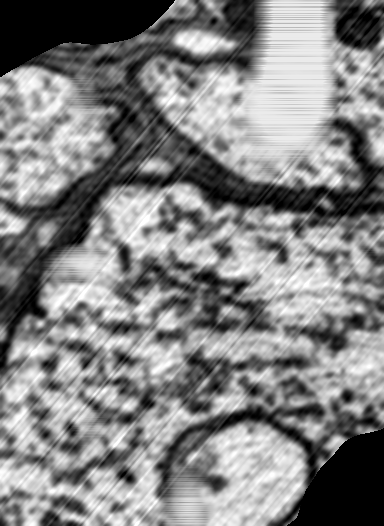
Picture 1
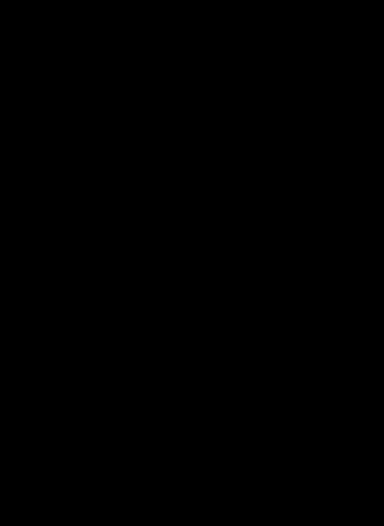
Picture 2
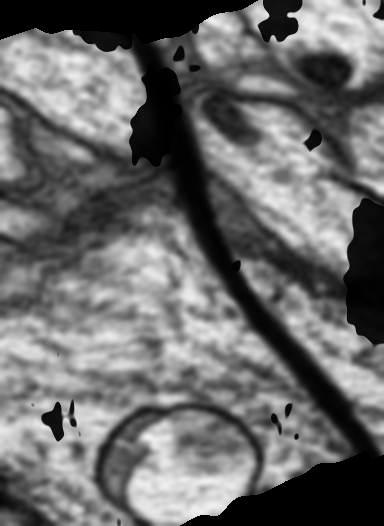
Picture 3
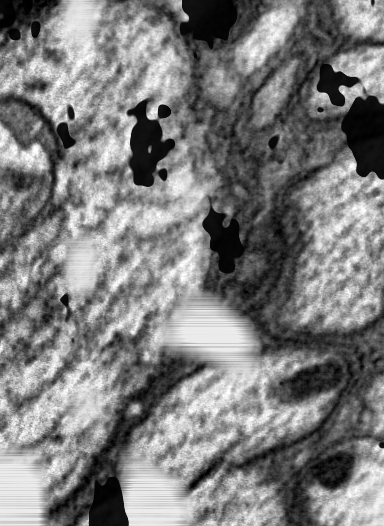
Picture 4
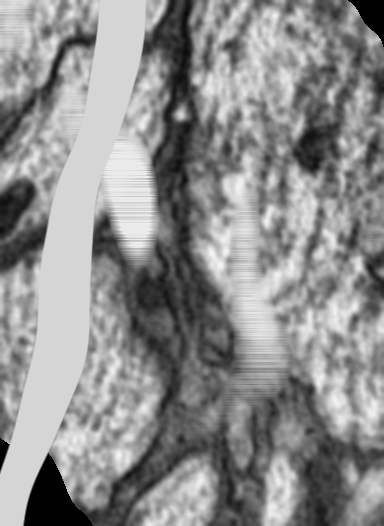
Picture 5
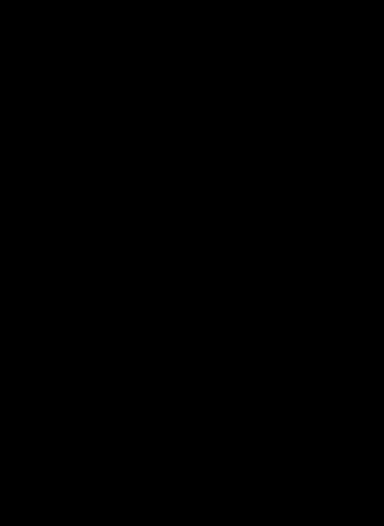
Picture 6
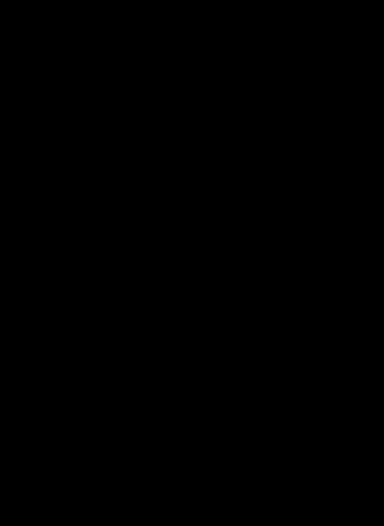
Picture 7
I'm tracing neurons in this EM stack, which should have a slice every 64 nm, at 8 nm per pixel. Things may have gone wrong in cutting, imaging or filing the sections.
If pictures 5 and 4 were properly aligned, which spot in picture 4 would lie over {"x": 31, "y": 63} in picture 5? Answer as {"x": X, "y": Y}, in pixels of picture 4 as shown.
{"x": 208, "y": 506}

